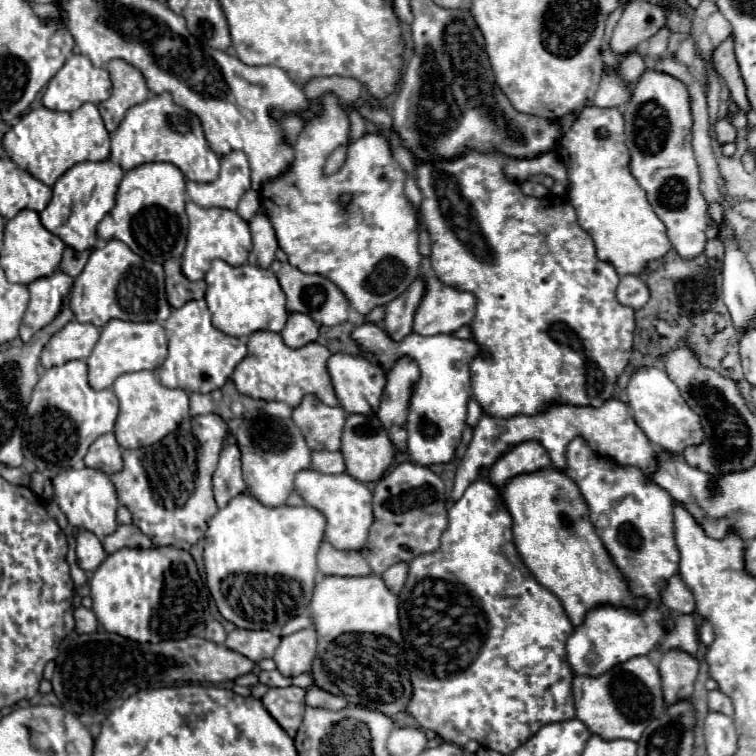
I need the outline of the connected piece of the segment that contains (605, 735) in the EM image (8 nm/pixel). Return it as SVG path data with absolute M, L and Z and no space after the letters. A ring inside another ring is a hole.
M637 656L627 660L625 664L619 664L617 670L609 670L601 676L573 676L573 698L575 698L575 718L581 720L593 734L601 736L603 740L617 740L617 738L627 738L627 740L639 740L643 730L649 726L649 722L657 716L661 716L661 708L665 708L663 692L661 692L661 678L659 670L653 664L649 656Z

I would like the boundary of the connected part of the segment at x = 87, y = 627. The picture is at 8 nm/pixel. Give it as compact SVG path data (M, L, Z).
M83 606L77 608L75 610L75 630L79 634L91 634L91 632L95 632L97 630L97 618L95 618L95 614L91 610L83 608Z

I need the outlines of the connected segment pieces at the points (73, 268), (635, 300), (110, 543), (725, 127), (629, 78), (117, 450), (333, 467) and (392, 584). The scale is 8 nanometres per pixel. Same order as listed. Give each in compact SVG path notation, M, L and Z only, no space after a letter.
M65 248L63 260L61 260L59 268L61 268L65 274L69 274L69 276L75 278L75 276L79 276L81 270L85 268L87 258L89 258L89 252L75 252L73 248Z
M621 276L619 288L617 288L617 300L621 300L621 304L631 306L631 308L641 308L647 300L649 300L651 292L647 282L641 276Z
M119 526L115 534L103 538L103 548L107 554L113 554L123 548L153 548L149 536L145 536L137 526Z
M725 116L721 120L717 120L715 124L715 136L719 140L719 144L727 144L727 142L733 142L735 136L737 136L737 130L731 122L731 116Z
M633 50L633 52L629 52L625 56L625 60L621 60L621 64L619 64L619 76L627 84L635 84L639 80L639 76L647 70L647 66L649 66L647 58L641 52Z
M103 434L99 436L85 456L85 466L101 470L105 474L115 474L123 470L123 458L121 458L121 446L115 440L115 434Z
M317 450L311 456L311 468L323 474L341 474L345 472L345 460L341 452L331 450Z
M397 562L391 568L387 568L381 574L381 578L385 580L385 584L389 586L389 590L393 594L399 594L401 588L403 588L403 584L405 584L405 580L407 580L407 572L409 572L409 564L407 562Z

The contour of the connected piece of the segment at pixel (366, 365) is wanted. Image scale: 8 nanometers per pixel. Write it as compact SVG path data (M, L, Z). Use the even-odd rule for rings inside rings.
M331 354L331 358L327 360L327 370L337 394L339 404L345 408L345 412L349 414L375 414L379 408L379 400L385 388L385 370L371 358L365 356L351 356L351 354Z

